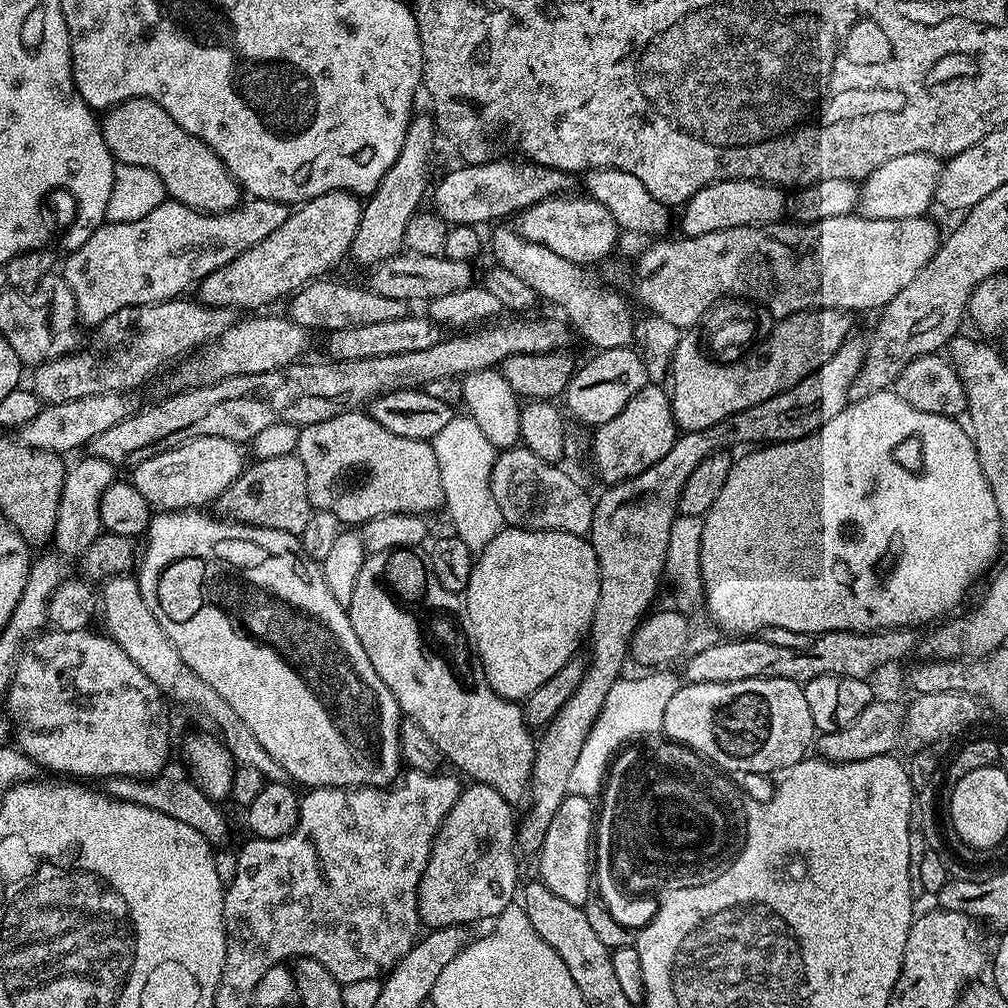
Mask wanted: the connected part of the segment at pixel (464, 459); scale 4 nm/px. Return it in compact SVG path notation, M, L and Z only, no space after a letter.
M458 414L446 422L445 429L431 440L434 458L438 458L438 472L442 479L444 491L443 507L448 508L448 516L452 519L451 531L474 554L478 554L504 529L505 522L502 510L498 510L498 502L494 502L494 494L490 490L490 478L493 463L498 455L497 449L487 436L476 425L474 419L466 414Z

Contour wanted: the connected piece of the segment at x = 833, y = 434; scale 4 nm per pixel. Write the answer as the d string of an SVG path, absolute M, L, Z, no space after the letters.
M889 390L879 392L878 394L870 394L861 400L853 400L847 404L838 414L834 414L834 418L830 418L830 422L826 422L826 426L819 428L814 434L810 434L801 440L791 440L790 442L782 442L781 444L770 444L767 446L757 447L749 456L744 456L741 460L737 459L732 465L730 474L726 478L726 486L722 486L722 490L718 494L718 498L714 498L714 506L710 506L708 515L704 517L704 529L702 530L702 548L700 550L700 578L704 583L704 599L703 607L708 607L708 612L712 615L712 620L721 628L724 634L760 634L763 628L781 628L784 632L812 632L811 634L823 634L826 632L878 632L886 628L907 628L909 626L921 626L927 620L939 621L943 612L948 612L964 595L968 592L968 587L987 570L991 569L997 563L996 555L1000 552L1000 531L1002 525L1000 523L1000 515L998 514L998 502L994 502L994 494L990 490L990 486L986 482L986 478L982 474L982 466L978 462L978 454L976 453L975 443L967 435L956 437L952 436L948 440L948 444L936 444L932 449L927 449L926 455L922 460L922 470L919 472L911 472L902 466L898 466L898 462L894 458L894 450L900 442L911 436L917 436L922 442L928 442L932 436L932 431L942 424L941 417L934 414L926 414L922 410L914 410L914 406L910 406L906 402L902 402L902 398L896 395L895 391Z

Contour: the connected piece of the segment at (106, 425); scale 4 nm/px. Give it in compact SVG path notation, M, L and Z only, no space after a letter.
M107 391L102 394L94 394L86 398L74 398L74 402L62 402L61 404L50 404L41 407L40 412L30 422L26 422L18 429L18 439L20 443L46 450L57 454L72 452L75 448L91 445L98 434L110 430L110 426L118 426L128 416L132 416L140 411L142 401L138 397L132 396L131 391L114 392Z

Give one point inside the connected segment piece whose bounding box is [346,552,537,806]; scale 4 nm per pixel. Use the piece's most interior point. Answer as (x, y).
(428, 663)

